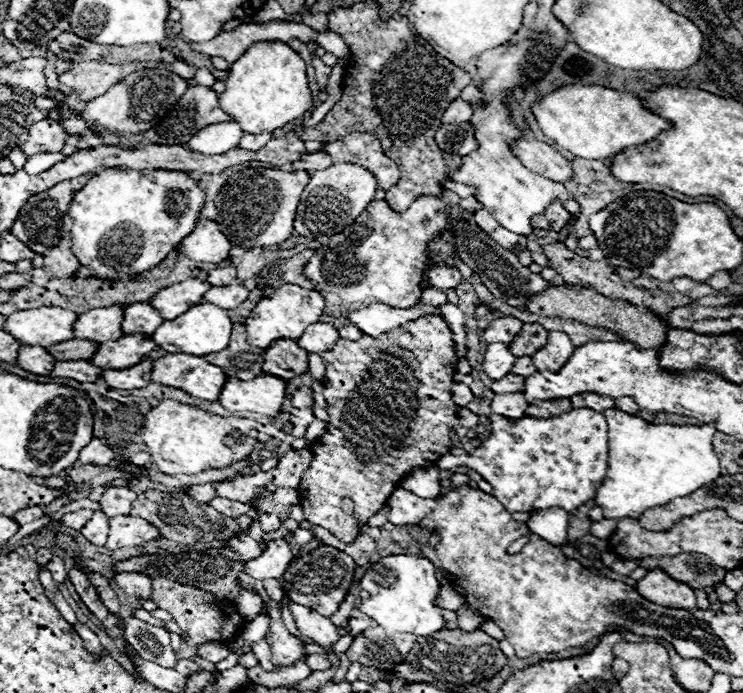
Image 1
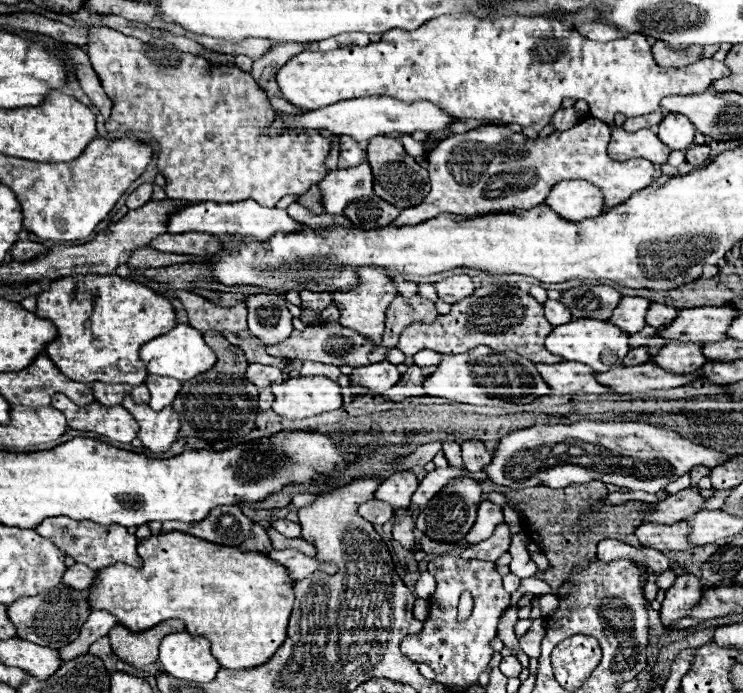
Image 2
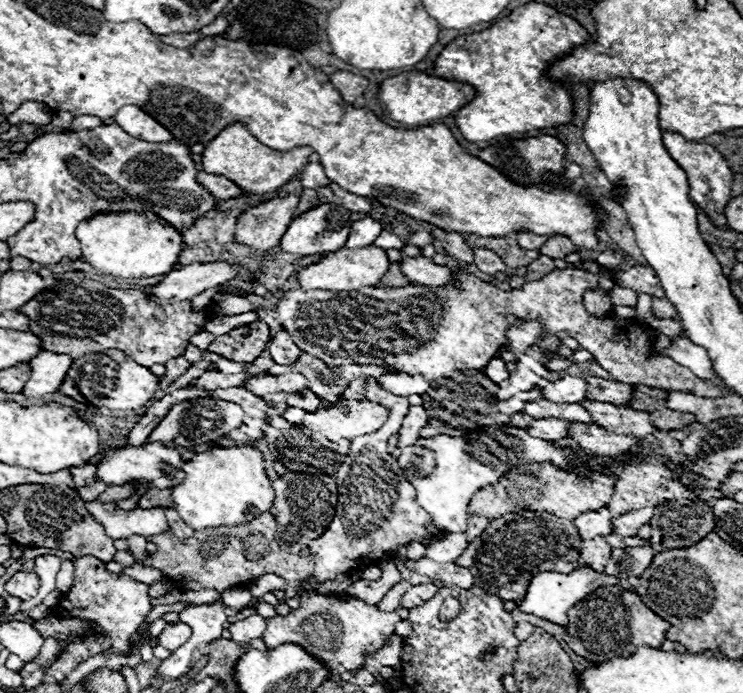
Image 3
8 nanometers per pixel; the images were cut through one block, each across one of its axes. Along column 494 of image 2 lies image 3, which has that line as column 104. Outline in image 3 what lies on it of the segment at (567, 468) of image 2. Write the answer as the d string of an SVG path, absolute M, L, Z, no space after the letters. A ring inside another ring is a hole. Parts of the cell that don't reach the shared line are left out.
M148 442L142 446L120 446L120 448L110 448L116 452L104 450L104 456L96 462L96 480L102 480L106 486L122 486L132 480L144 480L150 482L154 488L172 488L182 482L184 472L182 472L182 458L178 450L166 448L160 442Z

